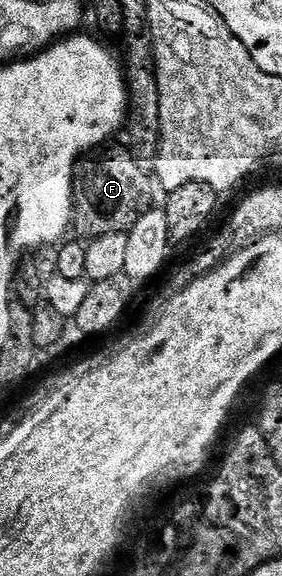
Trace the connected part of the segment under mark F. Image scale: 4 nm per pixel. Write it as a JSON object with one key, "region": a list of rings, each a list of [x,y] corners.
{"region":[[[104,146],[94,153],[82,156],[75,165],[73,227],[74,230],[80,231],[80,233],[78,232],[80,236],[87,235],[83,237],[88,240],[95,239],[105,233],[128,232],[133,225],[137,225],[137,221],[141,221],[141,217],[145,217],[156,206],[155,191],[157,192],[157,183],[153,178],[152,172],[142,162],[135,159],[126,146],[111,146]]]}

